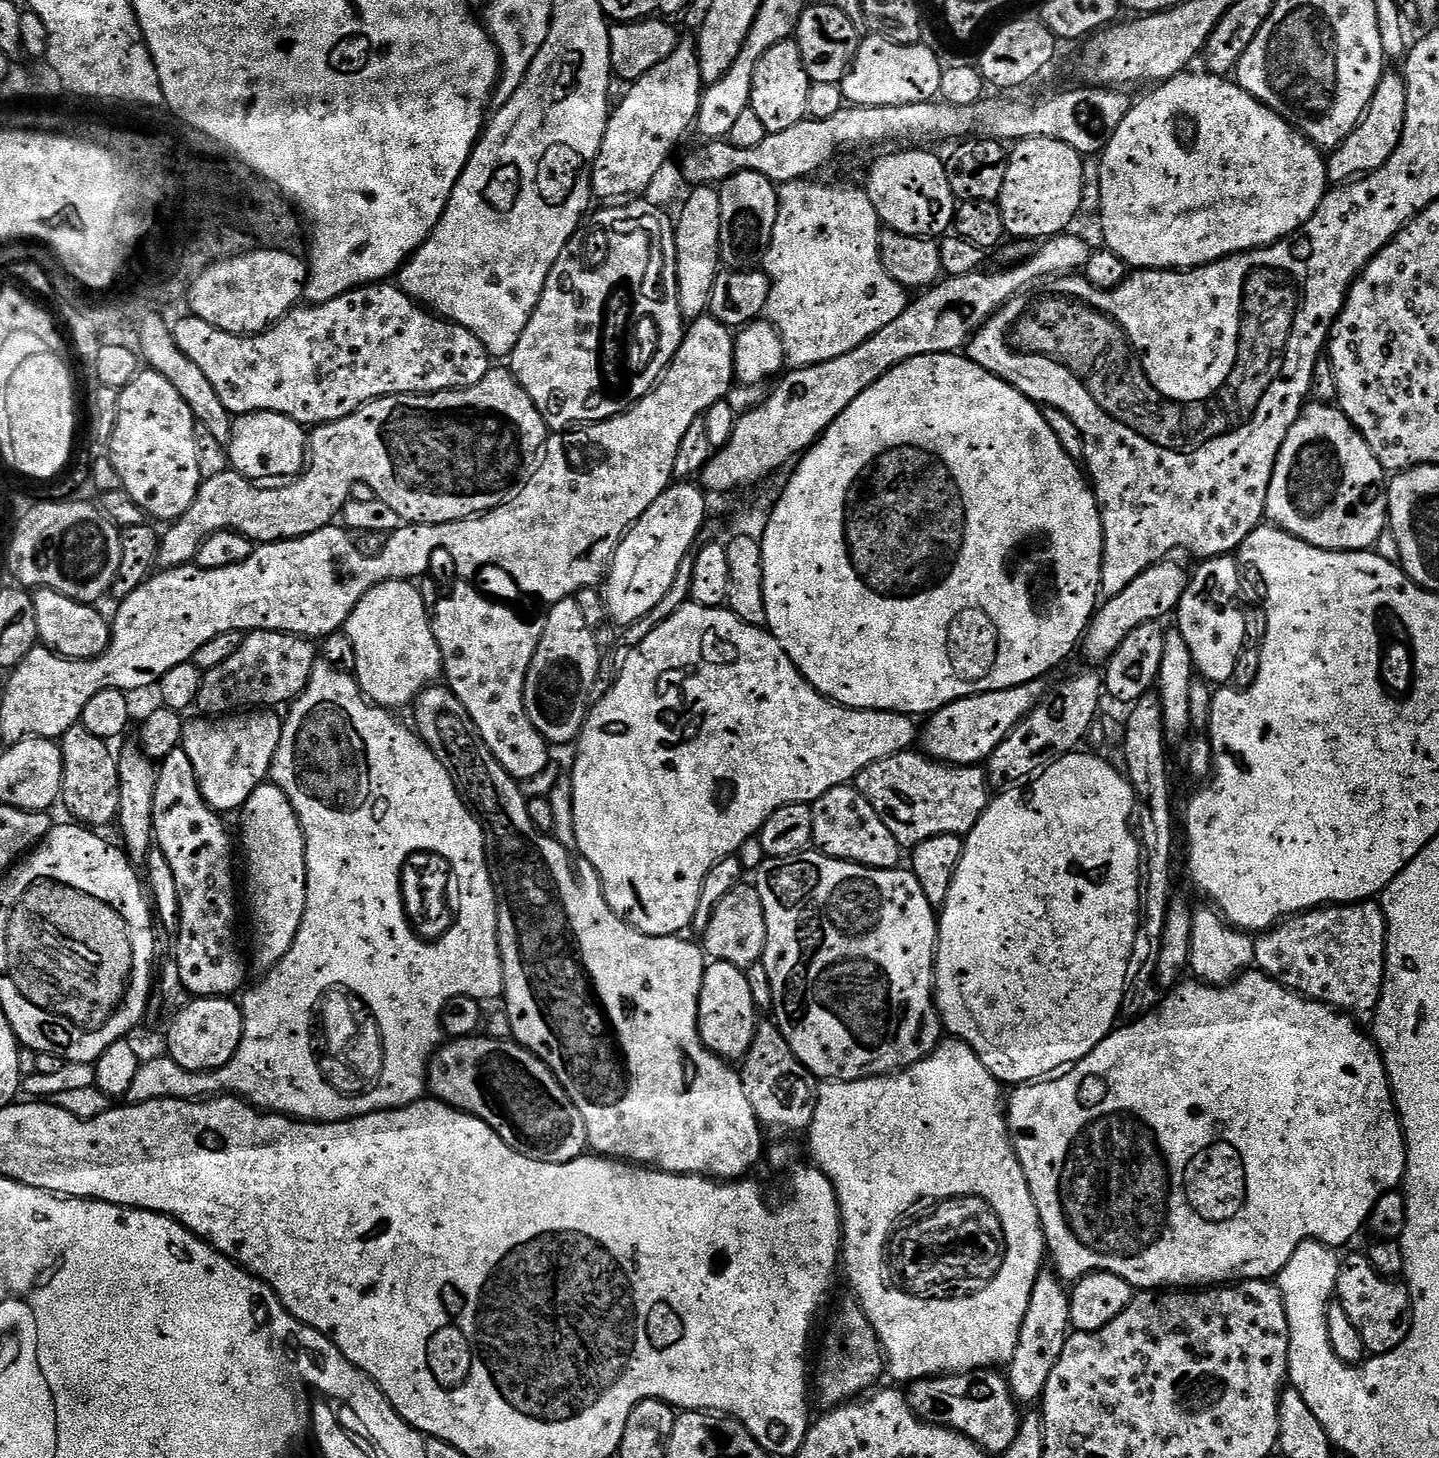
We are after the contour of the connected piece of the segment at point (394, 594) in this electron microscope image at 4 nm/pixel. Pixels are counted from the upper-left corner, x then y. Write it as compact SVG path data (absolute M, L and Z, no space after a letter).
M387 580L374 586L360 599L358 606L354 606L350 618L343 626L343 631L354 646L357 658L354 675L360 691L380 708L397 710L407 704L409 707L425 688L435 685L442 676L438 642L430 623L430 608L426 600L424 604L424 596L416 586L407 580Z

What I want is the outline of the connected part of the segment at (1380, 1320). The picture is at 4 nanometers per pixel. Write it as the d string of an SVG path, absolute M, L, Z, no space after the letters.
M1367 1255L1344 1256L1336 1279L1335 1299L1362 1334L1365 1353L1381 1356L1406 1342L1412 1325L1412 1299L1407 1283L1378 1274Z

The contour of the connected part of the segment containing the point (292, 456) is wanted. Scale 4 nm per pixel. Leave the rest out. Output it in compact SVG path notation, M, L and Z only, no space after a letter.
M247 412L244 416L235 417L232 421L232 433L227 442L228 462L231 471L253 482L284 482L295 478L304 471L308 459L309 433L305 425L294 422L282 414L273 412Z

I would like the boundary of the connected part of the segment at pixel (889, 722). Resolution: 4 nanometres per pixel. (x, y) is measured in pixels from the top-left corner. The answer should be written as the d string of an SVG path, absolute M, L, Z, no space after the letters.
M691 602L683 604L679 610L670 618L666 618L666 622L662 622L650 634L646 634L646 638L642 638L642 642L634 649L627 653L628 657L623 657L622 663L619 665L616 680L612 684L612 688L606 694L606 698L595 701L591 705L590 711L584 721L584 727L580 730L578 743L576 748L576 761L572 764L572 773L570 779L572 781L572 809L574 810L574 834L576 835L576 848L581 856L584 856L590 862L590 866L594 866L594 870L600 879L600 885L604 891L606 902L610 906L610 910L614 910L616 916L621 916L631 928L636 928L642 934L647 936L674 936L683 933L689 925L691 925L696 907L698 906L698 898L702 890L702 882L706 878L706 874L710 874L710 870L720 860L726 859L728 856L734 856L739 853L742 842L753 839L759 833L760 827L766 822L766 818L770 818L770 814L774 814L774 810L778 810L787 804L815 804L818 798L822 798L822 794L826 794L830 790L847 785L849 782L855 781L857 774L862 770L866 770L866 766L870 766L874 762L878 762L887 756L893 756L899 752L909 751L913 747L912 744L918 740L918 724L913 717L899 712L870 712L863 708L845 708L843 704L837 704L823 696L821 692L816 691L816 688L808 683L808 680L797 668L794 662L790 662L790 658L782 650L780 643L775 640L771 632L764 628L755 628L749 624L743 624L734 613L729 612L727 607L721 606L718 608L707 608L701 604L693 604Z

